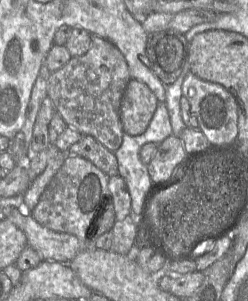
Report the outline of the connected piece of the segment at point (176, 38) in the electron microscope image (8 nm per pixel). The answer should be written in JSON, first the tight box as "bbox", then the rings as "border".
{"bbox":[149,28,188,86],"border":[[[171,28],[149,35],[149,67],[164,86],[173,84],[182,72],[188,59],[188,45],[185,35]]]}

